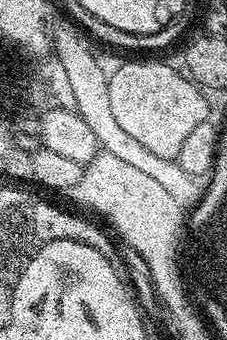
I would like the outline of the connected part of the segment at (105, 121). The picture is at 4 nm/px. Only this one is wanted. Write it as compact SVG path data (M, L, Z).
M61 23L54 29L55 60L66 71L66 79L70 79L70 91L74 91L75 112L79 113L86 123L90 123L90 131L94 131L99 148L105 153L123 159L129 167L142 171L149 179L154 179L178 203L182 211L191 211L200 201L202 194L201 178L186 175L176 160L169 157L154 155L138 139L134 139L127 131L118 127L118 119L114 119L114 111L110 111L110 83L109 74L104 73L96 53L91 49L89 38L75 24Z

